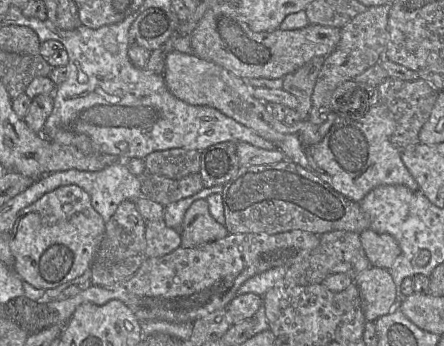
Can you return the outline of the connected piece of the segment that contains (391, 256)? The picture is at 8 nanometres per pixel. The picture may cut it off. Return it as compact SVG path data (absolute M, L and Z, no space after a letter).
M366 229L359 235L371 266L388 270L394 265L401 254L401 249L393 236L371 229Z

